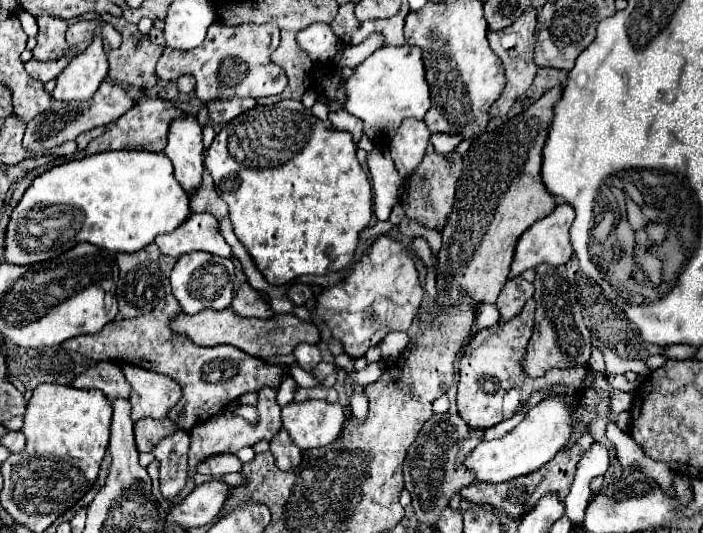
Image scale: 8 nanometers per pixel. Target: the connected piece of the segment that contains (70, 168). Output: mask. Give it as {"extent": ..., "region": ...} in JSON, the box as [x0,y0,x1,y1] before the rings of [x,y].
{"extent":[3,150,189,266],"region":[[[133,150],[101,152],[95,156],[85,156],[81,160],[55,166],[31,182],[31,186],[25,190],[23,198],[11,212],[5,232],[3,260],[17,266],[35,264],[57,258],[59,254],[75,248],[81,242],[95,244],[107,252],[133,254],[151,244],[155,236],[173,232],[187,216],[189,196],[175,180],[171,160],[165,154]]]}

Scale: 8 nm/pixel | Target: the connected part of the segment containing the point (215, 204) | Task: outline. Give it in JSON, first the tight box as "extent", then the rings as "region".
{"extent":[191,170,229,222],"region":[[[207,170],[203,172],[201,188],[191,196],[191,214],[197,214],[197,212],[207,212],[207,214],[215,216],[217,222],[221,222],[223,218],[229,216],[227,202],[217,196],[217,192],[213,188],[213,178],[207,174]]]}

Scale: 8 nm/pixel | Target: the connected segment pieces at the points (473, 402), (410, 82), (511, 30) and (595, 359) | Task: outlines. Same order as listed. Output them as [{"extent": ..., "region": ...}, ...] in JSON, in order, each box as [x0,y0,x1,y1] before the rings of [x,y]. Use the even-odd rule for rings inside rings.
[{"extent":[457,300,589,430],"region":[[[529,300],[515,318],[507,322],[499,322],[491,328],[477,330],[473,340],[465,346],[465,352],[459,360],[457,408],[459,408],[459,416],[467,422],[467,426],[473,426],[475,430],[483,430],[499,424],[501,420],[515,416],[525,406],[525,402],[533,392],[543,392],[545,398],[553,396],[563,400],[571,408],[577,408],[579,400],[575,398],[579,398],[579,394],[583,392],[583,382],[589,368],[575,366],[571,370],[551,370],[545,376],[531,378],[525,374],[521,366],[527,354],[527,342],[533,332],[533,312],[535,312],[535,300]],[[555,384],[561,384],[569,390],[561,394],[551,394],[549,390]]]},{"extent":[345,46,431,146],"region":[[[385,46],[373,52],[365,62],[355,68],[355,74],[347,78],[345,84],[347,104],[345,110],[365,124],[365,136],[377,144],[385,146],[395,136],[395,130],[401,126],[405,118],[423,118],[431,108],[429,84],[425,78],[423,54],[417,46]]]},{"extent":[489,8,539,116],"region":[[[527,8],[515,24],[511,24],[503,30],[497,30],[497,32],[489,30],[491,48],[501,58],[501,62],[505,66],[505,76],[507,76],[507,86],[505,86],[501,98],[491,106],[491,112],[489,112],[491,116],[505,116],[511,110],[511,106],[515,104],[515,100],[519,96],[523,96],[535,80],[535,74],[539,70],[539,66],[535,64],[535,18],[537,18],[535,8]]]},{"extent":[589,348,606,373],"region":[[[593,348],[592,350],[589,359],[589,367],[596,372],[604,373],[606,371],[603,354],[599,350],[597,350],[597,348]]]}]

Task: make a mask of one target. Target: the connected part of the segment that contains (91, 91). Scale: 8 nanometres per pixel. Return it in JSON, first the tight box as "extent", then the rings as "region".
{"extent":[51,38,109,102],"region":[[[95,38],[91,46],[83,54],[77,54],[57,76],[57,86],[51,96],[61,102],[87,102],[95,96],[107,74],[109,62],[103,52],[103,42]]]}

